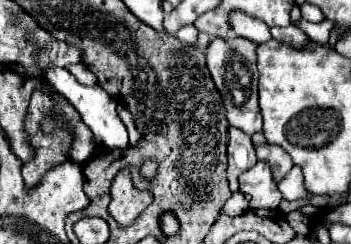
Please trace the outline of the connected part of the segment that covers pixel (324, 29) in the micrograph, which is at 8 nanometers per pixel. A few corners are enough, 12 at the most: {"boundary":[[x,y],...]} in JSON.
{"boundary":[[332,21],[320,23],[298,22],[298,28],[304,30],[312,40],[328,42]]}

